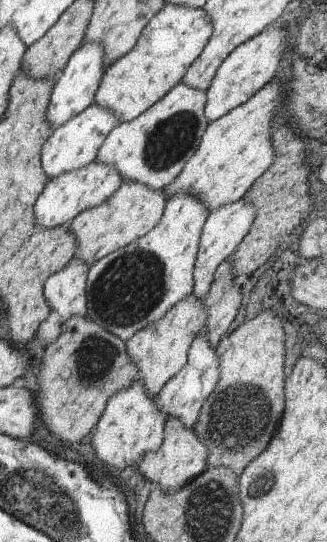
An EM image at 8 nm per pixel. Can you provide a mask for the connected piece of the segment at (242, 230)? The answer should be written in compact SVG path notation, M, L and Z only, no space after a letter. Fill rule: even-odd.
M244 198L221 206L218 210L212 210L208 215L207 224L204 225L202 238L200 239L199 257L196 259L195 289L193 290L196 298L204 301L212 285L215 284L215 276L219 272L220 266L230 258L240 242L243 241L243 238L247 236L255 222L255 216L256 208L250 202L244 202Z

